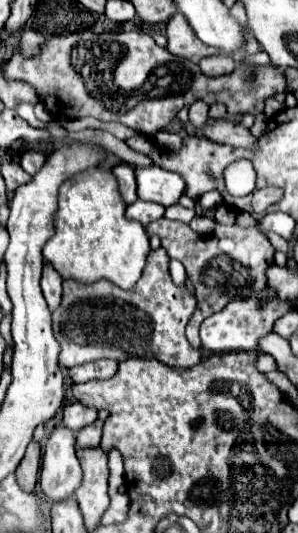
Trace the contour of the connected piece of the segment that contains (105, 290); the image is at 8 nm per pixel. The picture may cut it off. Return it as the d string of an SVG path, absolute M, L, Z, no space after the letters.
M162 247L152 249L146 259L142 277L130 291L124 291L106 279L90 283L90 285L66 279L62 283L62 287L64 287L62 305L60 305L60 309L56 309L52 313L54 335L62 347L60 365L74 367L74 365L90 363L90 361L96 361L102 357L108 357L114 361L124 361L128 357L140 357L140 359L158 359L160 363L170 365L170 367L190 369L192 365L198 365L200 361L204 361L202 351L192 349L192 345L188 343L188 339L184 335L184 327L190 321L192 313L196 311L196 297L188 291L188 287L180 287L172 281L170 273L168 273L168 261L170 261L170 257L166 255L166 251Z

